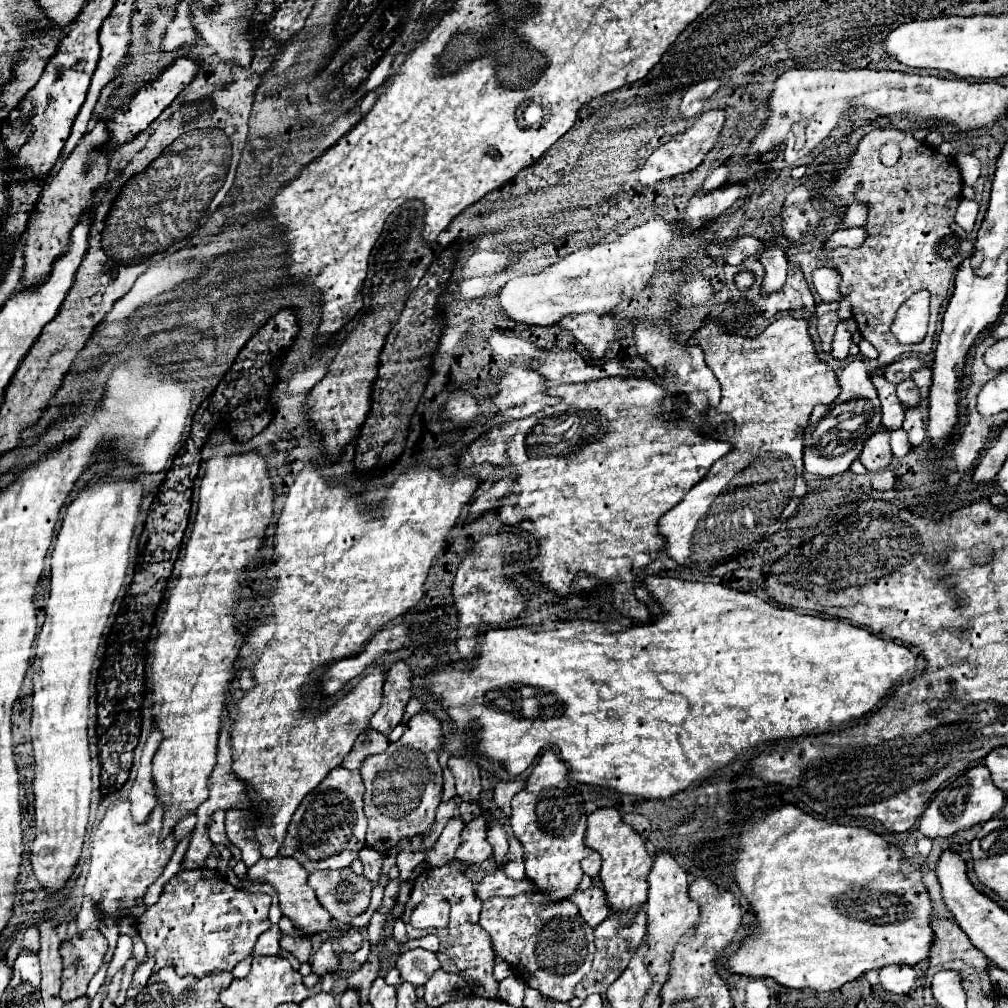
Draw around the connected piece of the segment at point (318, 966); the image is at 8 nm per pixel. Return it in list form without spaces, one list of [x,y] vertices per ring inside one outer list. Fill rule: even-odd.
[[[329,936],[311,958],[311,971],[319,975],[319,977],[324,976],[326,973],[334,972],[337,969],[337,955],[333,951],[332,939],[333,936]]]

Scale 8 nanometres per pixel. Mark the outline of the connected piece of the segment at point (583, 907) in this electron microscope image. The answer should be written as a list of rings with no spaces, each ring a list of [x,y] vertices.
[[[589,887],[585,891],[575,891],[571,897],[569,897],[579,909],[581,917],[585,919],[585,923],[589,927],[597,927],[605,917],[611,915],[611,909],[607,905],[607,899],[605,899],[605,891],[603,889],[595,889],[595,887]]]

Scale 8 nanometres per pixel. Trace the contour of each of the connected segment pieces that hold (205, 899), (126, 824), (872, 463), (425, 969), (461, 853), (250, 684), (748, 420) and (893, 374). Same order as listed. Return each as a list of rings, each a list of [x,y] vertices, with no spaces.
[[[183,869],[165,883],[159,901],[147,907],[137,919],[137,931],[147,945],[147,955],[155,959],[155,971],[173,965],[181,977],[189,973],[205,977],[215,971],[231,971],[239,961],[251,955],[257,937],[269,929],[269,907],[271,895],[237,889],[227,879],[215,875],[213,869]]]
[[[119,797],[103,815],[101,823],[97,825],[97,833],[91,841],[91,859],[89,859],[89,873],[85,877],[85,895],[93,899],[93,903],[99,905],[99,913],[113,913],[119,905],[117,901],[123,901],[123,907],[133,907],[133,905],[143,905],[143,895],[151,883],[163,873],[165,865],[169,863],[175,847],[177,847],[177,837],[175,833],[167,835],[161,839],[161,821],[163,821],[163,803],[157,803],[155,809],[149,813],[147,821],[143,825],[135,823],[131,817],[131,803],[127,797]]]
[[[877,431],[875,435],[871,435],[859,455],[861,463],[867,465],[867,471],[873,471],[873,473],[887,469],[891,463],[891,457],[893,457],[893,453],[889,447],[887,431]]]
[[[411,949],[405,951],[397,957],[397,965],[395,965],[401,973],[401,981],[409,981],[415,987],[425,985],[427,979],[433,975],[435,969],[441,967],[437,955],[433,951],[427,949]]]
[[[485,811],[473,821],[469,821],[461,833],[461,847],[455,853],[455,859],[467,865],[481,865],[493,855],[493,847],[487,843],[491,815]]]
[[[241,669],[239,675],[237,675],[237,681],[233,681],[233,687],[241,687],[243,691],[253,689],[255,687],[255,679],[253,679],[251,669]]]
[[[789,315],[779,317],[761,335],[746,337],[737,333],[727,333],[723,323],[707,317],[699,327],[695,339],[697,341],[689,341],[689,343],[701,345],[705,363],[715,373],[723,389],[719,407],[707,413],[707,421],[701,431],[713,439],[729,441],[739,451],[743,461],[739,463],[739,471],[745,469],[761,453],[787,453],[789,459],[795,463],[797,475],[801,475],[803,473],[803,433],[805,433],[809,415],[815,405],[833,403],[835,397],[839,395],[837,373],[831,369],[829,363],[817,357],[815,343],[809,335],[807,319],[797,319]]]
[[[917,355],[897,359],[897,361],[893,361],[891,365],[885,367],[885,379],[891,381],[891,383],[901,383],[903,379],[911,377],[913,371],[921,369],[921,365],[925,365],[925,361],[921,357],[917,357]]]

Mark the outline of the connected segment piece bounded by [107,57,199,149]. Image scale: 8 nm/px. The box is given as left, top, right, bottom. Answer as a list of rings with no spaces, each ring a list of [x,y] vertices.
[[[181,57],[181,59],[177,59],[171,67],[167,67],[153,83],[141,87],[141,89],[137,91],[137,95],[131,99],[129,111],[127,111],[127,113],[117,111],[117,113],[107,121],[107,127],[109,127],[109,131],[111,131],[111,143],[109,143],[109,147],[113,149],[115,145],[125,143],[127,139],[131,139],[131,137],[137,135],[139,131],[143,131],[151,121],[155,121],[155,117],[159,117],[159,113],[161,113],[161,111],[179,95],[179,91],[195,77],[197,69],[199,69],[199,65],[197,65],[193,59]]]

